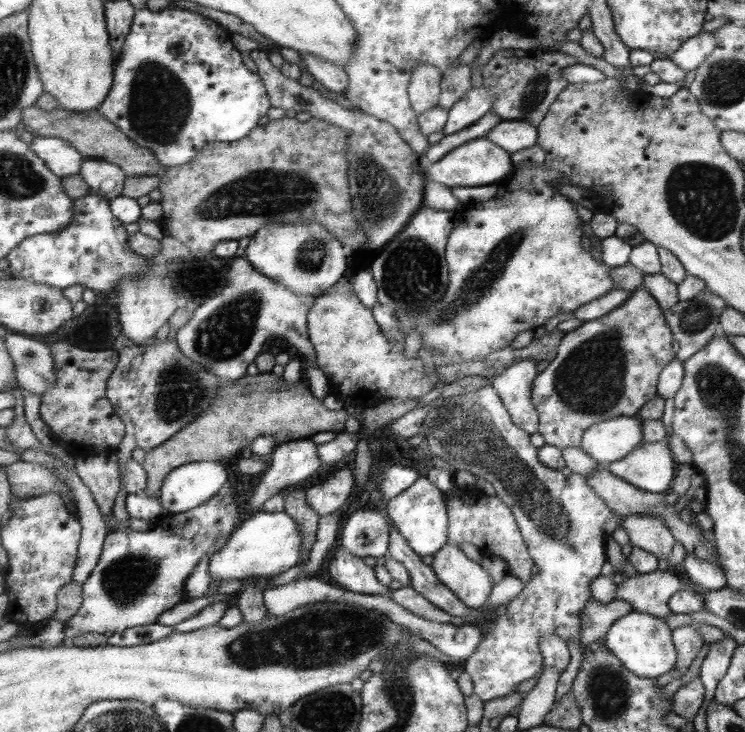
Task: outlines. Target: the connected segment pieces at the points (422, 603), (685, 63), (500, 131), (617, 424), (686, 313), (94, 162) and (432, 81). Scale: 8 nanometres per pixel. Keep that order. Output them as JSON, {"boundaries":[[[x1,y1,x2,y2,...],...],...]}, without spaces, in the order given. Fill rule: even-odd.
{"boundaries":[[[410,586,400,587,397,590,390,590,392,602,401,606,405,611,431,620,431,622,441,622,443,624,449,623,451,616,447,613,438,610,433,604,429,603,423,596,413,591]],[[702,32,702,34,692,36,687,39,677,51,669,55,669,59,683,72,689,72,697,69,699,64,711,54,714,50,718,38,714,33]],[[518,120,499,121,484,139,505,149,506,152,515,153,521,149,530,148,537,140,537,130,531,124]],[[618,416,592,424,583,434,580,449,601,465,629,455,642,440,641,419]],[[703,288,696,299,677,306,677,310,667,310,667,324,671,324,670,331,679,347,674,358,682,363,711,342,713,335,723,333,719,317,727,304,709,289]],[[91,157,82,159,79,174,90,187,90,194,99,194,110,202,121,195,125,173,114,164]],[[419,65,411,73,407,87,411,109,415,115,423,115,427,110,437,107,441,95,441,73,433,65]]]}

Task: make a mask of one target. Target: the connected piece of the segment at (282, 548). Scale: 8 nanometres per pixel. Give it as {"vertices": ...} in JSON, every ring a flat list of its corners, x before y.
{"vertices":[[259,512,244,518,236,529,226,537,226,542,209,555,207,560,207,573,211,577,211,582,225,583,225,580,237,580,239,582,249,581,256,577,275,577,289,570,298,563,299,556,303,556,302,533,297,528,297,521,288,513,283,512]]}

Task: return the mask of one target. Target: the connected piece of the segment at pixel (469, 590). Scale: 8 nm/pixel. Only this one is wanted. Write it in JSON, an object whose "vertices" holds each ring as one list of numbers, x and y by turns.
{"vertices":[[443,544,433,555,430,568,466,608,482,609,493,585,480,565,463,555,457,545]]}

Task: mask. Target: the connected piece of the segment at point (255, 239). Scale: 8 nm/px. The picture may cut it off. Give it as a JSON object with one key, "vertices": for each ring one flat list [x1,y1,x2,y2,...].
{"vertices":[[314,222,266,224,249,238,242,256,263,276,270,277,291,292,315,297,333,287,345,272,345,256,341,252,339,240,321,224]]}

